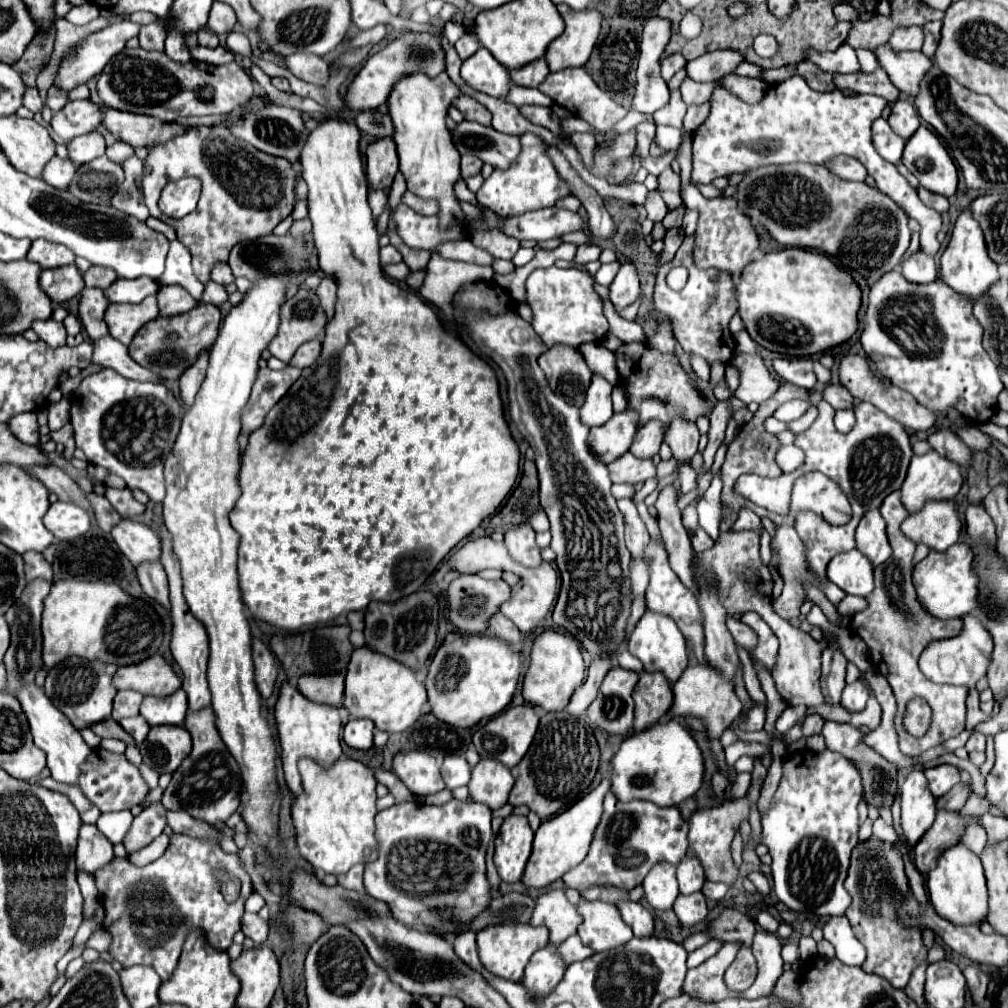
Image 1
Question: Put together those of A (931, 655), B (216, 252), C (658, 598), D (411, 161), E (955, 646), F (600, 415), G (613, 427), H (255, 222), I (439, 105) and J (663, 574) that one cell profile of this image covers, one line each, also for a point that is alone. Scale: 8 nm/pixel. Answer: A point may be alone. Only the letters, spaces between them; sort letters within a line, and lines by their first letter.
A E
B H
C J
D I
F
G

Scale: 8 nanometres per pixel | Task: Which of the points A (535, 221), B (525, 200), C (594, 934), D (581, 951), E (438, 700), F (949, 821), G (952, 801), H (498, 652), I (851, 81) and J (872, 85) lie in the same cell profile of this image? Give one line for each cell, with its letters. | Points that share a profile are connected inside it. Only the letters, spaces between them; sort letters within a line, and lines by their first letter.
A
B
C
D
E H
F
G
I J

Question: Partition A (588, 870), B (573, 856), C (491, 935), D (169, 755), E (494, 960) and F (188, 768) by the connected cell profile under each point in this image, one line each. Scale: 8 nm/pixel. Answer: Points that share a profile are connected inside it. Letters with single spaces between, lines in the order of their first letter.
A
B
C E
D
F

